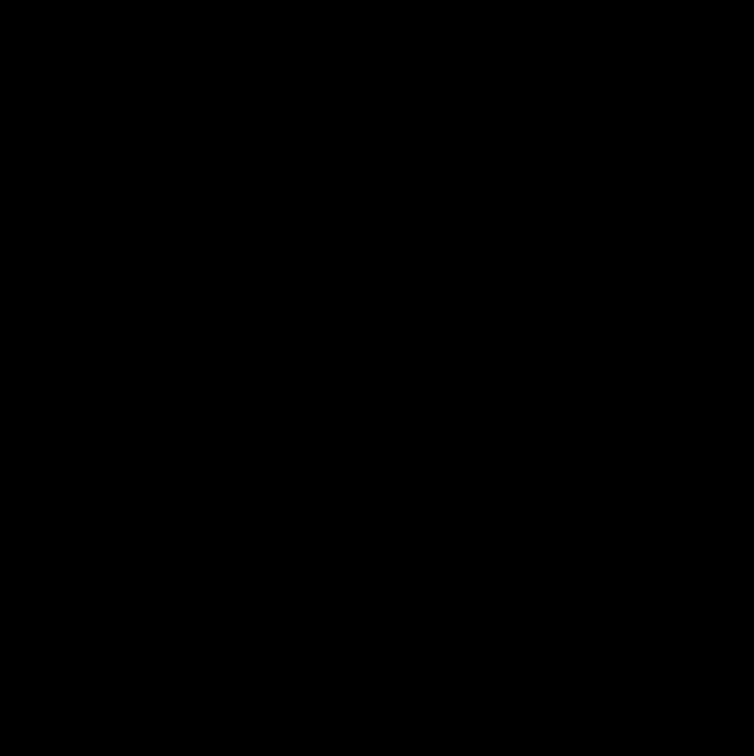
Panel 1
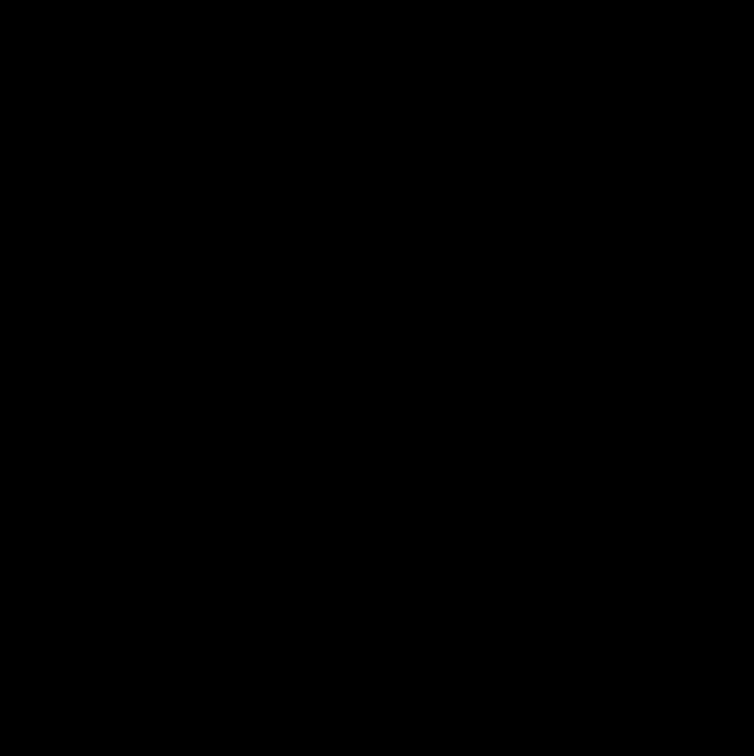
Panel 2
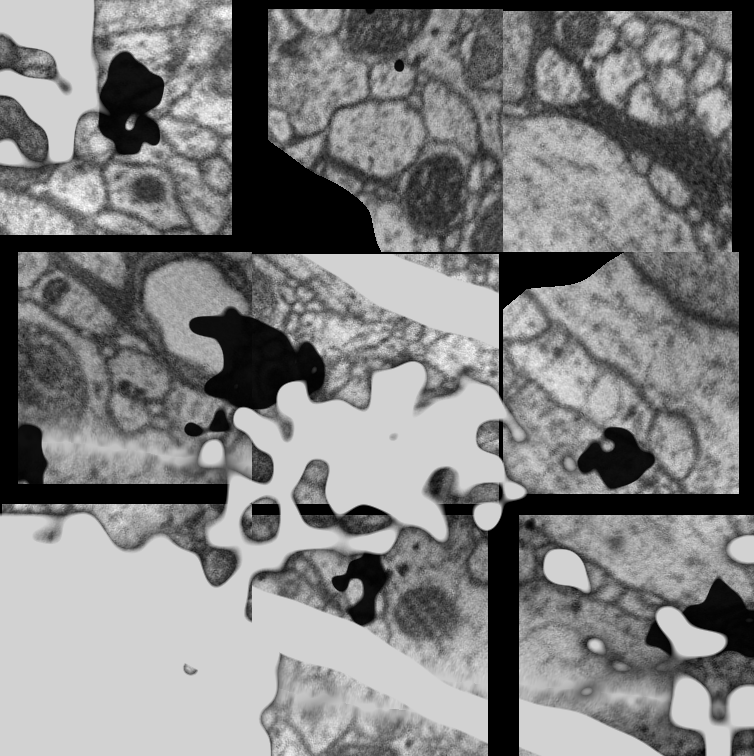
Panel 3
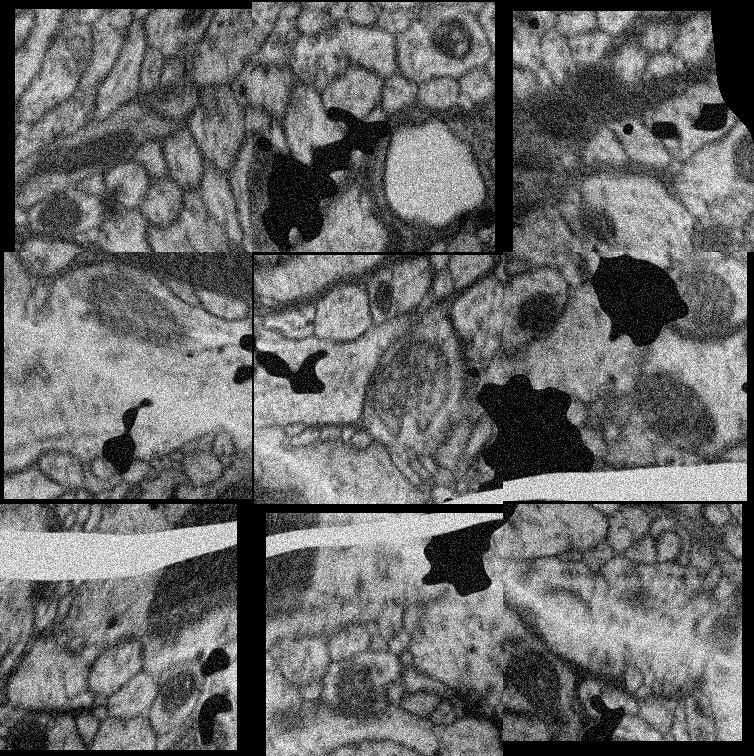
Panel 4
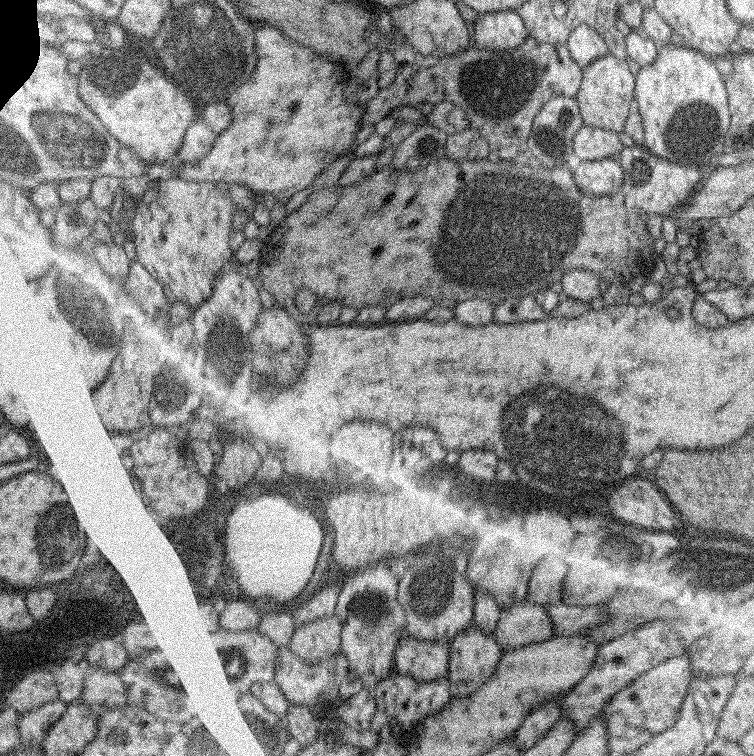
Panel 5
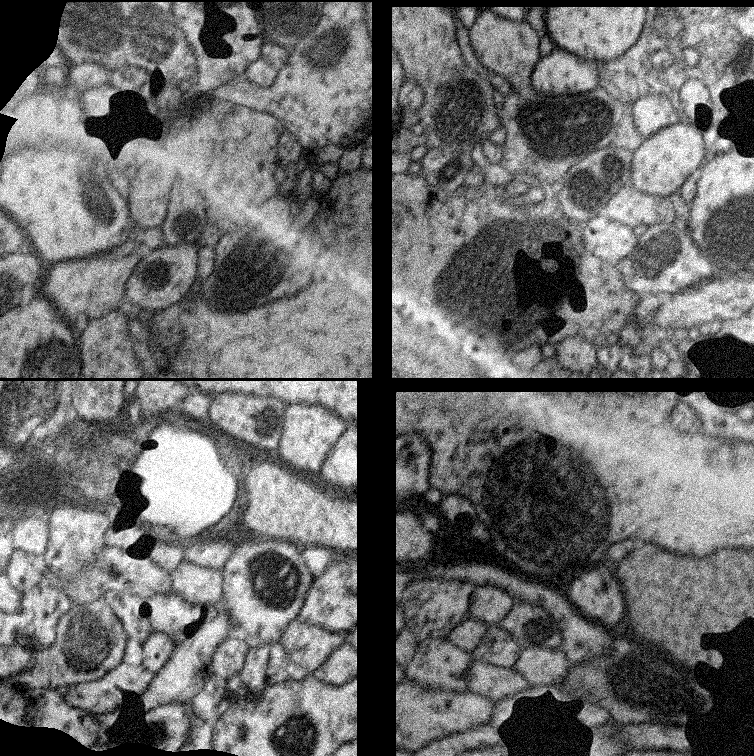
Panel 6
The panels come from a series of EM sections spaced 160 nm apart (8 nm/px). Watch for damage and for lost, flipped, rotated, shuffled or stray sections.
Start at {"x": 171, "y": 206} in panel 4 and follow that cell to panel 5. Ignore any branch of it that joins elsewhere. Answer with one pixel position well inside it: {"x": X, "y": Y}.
{"x": 545, "y": 586}

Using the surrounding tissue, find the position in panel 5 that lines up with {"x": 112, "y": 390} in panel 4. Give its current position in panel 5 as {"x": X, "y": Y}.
{"x": 635, "y": 371}

